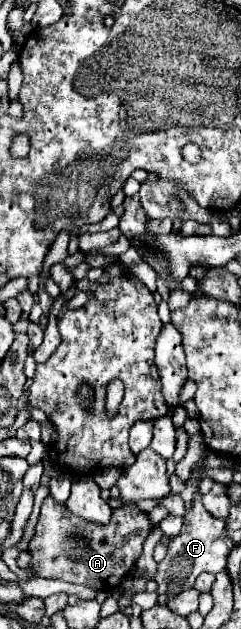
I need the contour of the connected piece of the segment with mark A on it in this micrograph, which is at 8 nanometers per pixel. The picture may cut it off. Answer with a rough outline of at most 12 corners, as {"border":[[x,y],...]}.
{"border":[[48,496],[28,544],[42,578],[116,588],[154,524],[136,504],[108,524]]}

